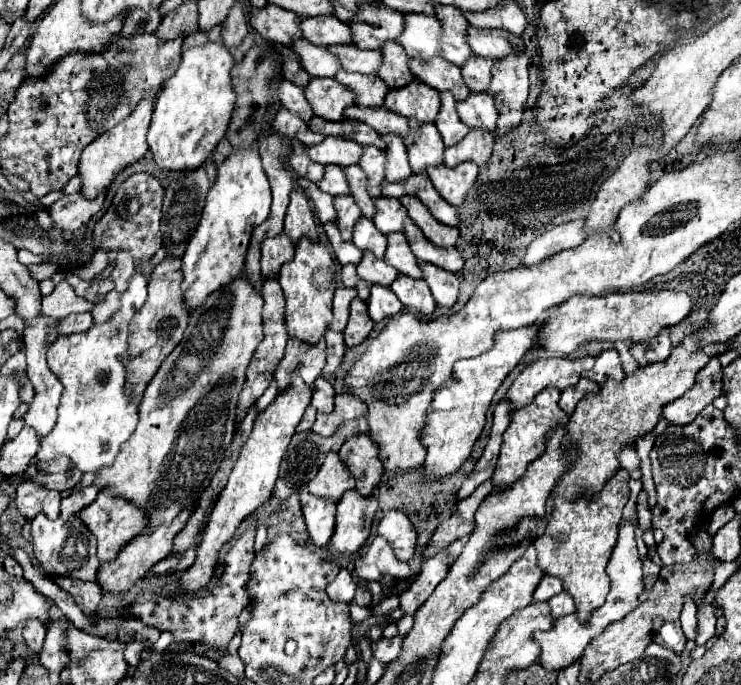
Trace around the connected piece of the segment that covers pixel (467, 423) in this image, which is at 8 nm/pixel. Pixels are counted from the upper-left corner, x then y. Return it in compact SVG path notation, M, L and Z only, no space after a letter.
M539 324L499 332L491 350L483 352L477 358L455 362L451 382L445 382L445 386L433 394L433 402L427 410L427 420L421 430L421 442L427 450L427 458L423 464L425 478L441 480L459 472L461 464L471 456L473 446L481 436L481 430L485 426L485 414L497 388L503 384L505 376L521 362L525 352L533 346L537 330Z

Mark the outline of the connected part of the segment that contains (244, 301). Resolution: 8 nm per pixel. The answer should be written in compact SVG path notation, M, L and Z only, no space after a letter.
M245 274L217 294L211 294L211 298L189 316L189 326L181 344L167 356L149 382L139 406L139 426L135 428L135 434L121 446L113 466L97 470L93 486L109 490L115 498L133 502L147 514L147 526L169 526L181 510L195 506L211 484L213 474L219 470L223 452L235 434L235 406L245 382L245 370L263 340L261 308L263 298L247 282Z

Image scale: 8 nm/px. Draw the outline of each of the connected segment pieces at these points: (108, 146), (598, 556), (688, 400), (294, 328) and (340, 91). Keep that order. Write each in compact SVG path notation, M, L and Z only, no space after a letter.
M141 102L131 118L125 118L119 126L113 126L109 132L101 134L95 142L91 142L91 146L87 146L87 150L83 150L81 160L79 160L79 176L81 176L81 194L87 200L95 200L99 194L103 194L115 180L115 176L119 174L119 170L135 164L137 160L141 160L147 154L147 130L149 130L149 122L151 122L151 112L153 112L153 102Z
M621 468L605 484L605 488L591 498L579 498L575 502L555 498L555 510L549 518L547 530L533 542L537 550L537 566L543 570L543 574L555 576L563 582L563 590L569 592L575 600L575 614L581 624L587 624L593 610L605 604L605 596L611 590L605 568L617 544L617 530L623 508L629 500L629 478L629 472Z
M711 358L709 364L697 374L693 388L683 398L677 398L675 402L663 406L661 418L675 426L691 424L697 414L721 394L721 364L717 358Z
M303 238L297 244L295 258L281 268L277 278L285 294L285 326L291 338L299 338L311 346L319 344L331 324L331 302L337 288L335 272L337 266L323 244L313 244L309 238Z
M311 78L311 82L305 86L305 98L309 100L315 116L333 122L343 120L343 110L355 104L351 90L347 90L333 78Z

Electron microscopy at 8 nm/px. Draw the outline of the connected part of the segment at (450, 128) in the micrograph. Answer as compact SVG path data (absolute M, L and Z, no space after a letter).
M441 92L439 96L441 96L441 110L435 118L435 126L445 146L455 146L469 132L469 128L459 120L455 112L455 98L451 98L451 94L447 92Z

